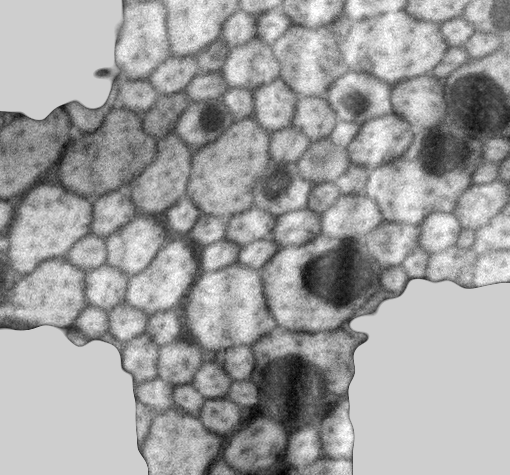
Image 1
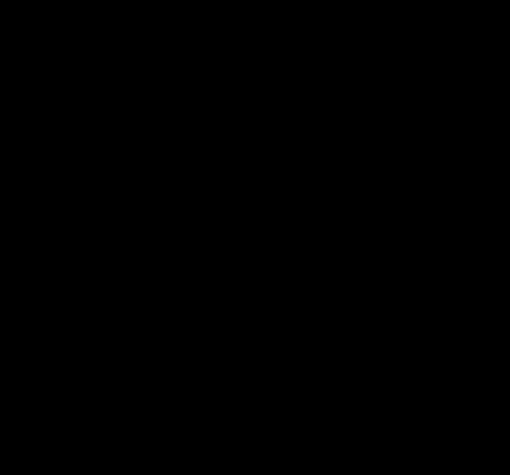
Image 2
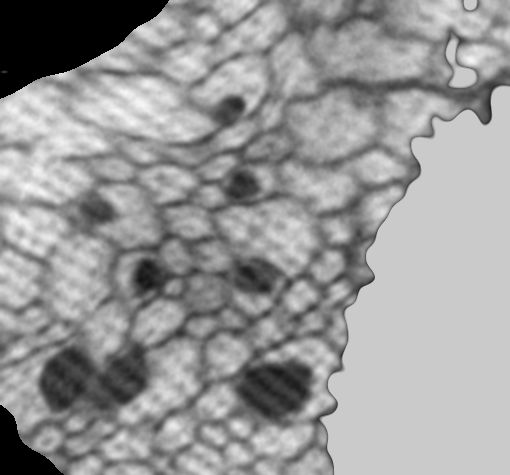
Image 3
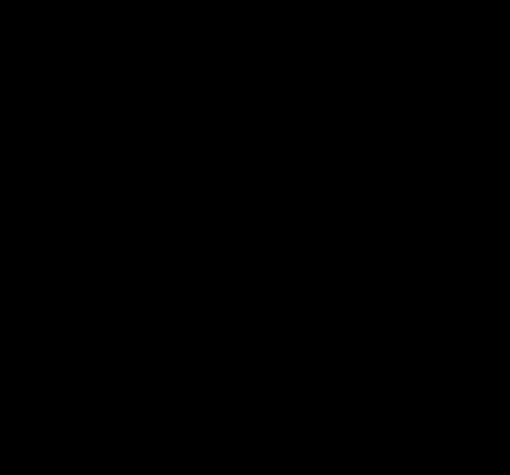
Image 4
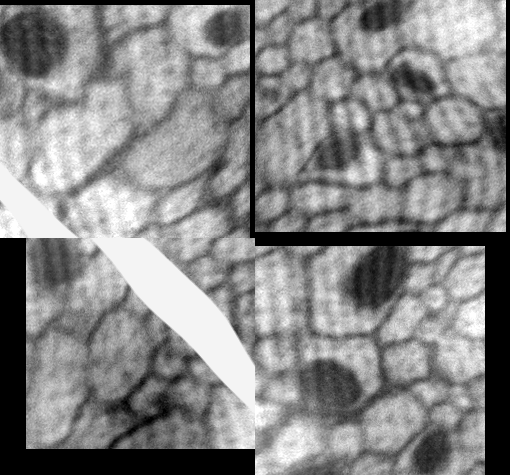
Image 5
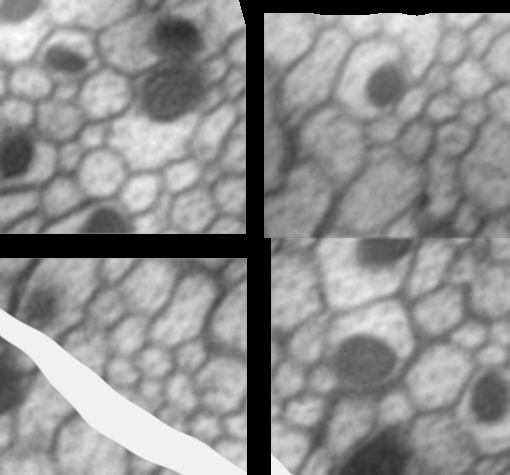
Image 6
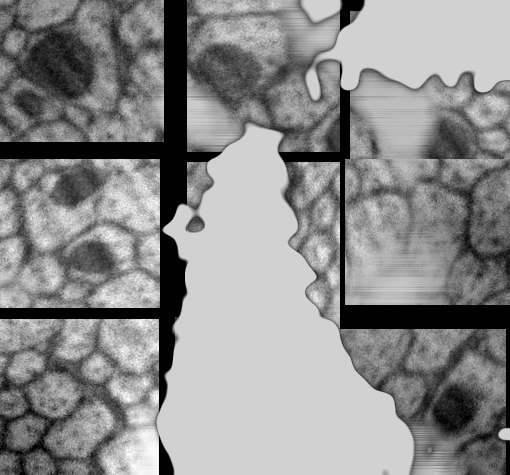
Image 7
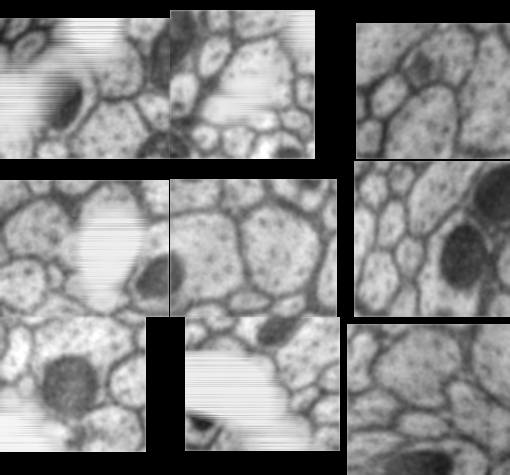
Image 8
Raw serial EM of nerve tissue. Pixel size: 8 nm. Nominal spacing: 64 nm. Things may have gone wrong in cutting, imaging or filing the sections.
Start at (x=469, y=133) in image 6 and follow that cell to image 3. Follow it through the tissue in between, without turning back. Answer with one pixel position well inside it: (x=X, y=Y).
(x=249, y=182)

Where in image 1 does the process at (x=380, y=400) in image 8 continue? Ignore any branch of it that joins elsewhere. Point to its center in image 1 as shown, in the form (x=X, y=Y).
(x=159, y=121)

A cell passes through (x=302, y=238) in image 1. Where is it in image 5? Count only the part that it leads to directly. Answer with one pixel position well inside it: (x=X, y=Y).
(x=374, y=204)

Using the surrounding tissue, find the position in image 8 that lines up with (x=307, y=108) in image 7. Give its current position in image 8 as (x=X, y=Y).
(x=110, y=120)

